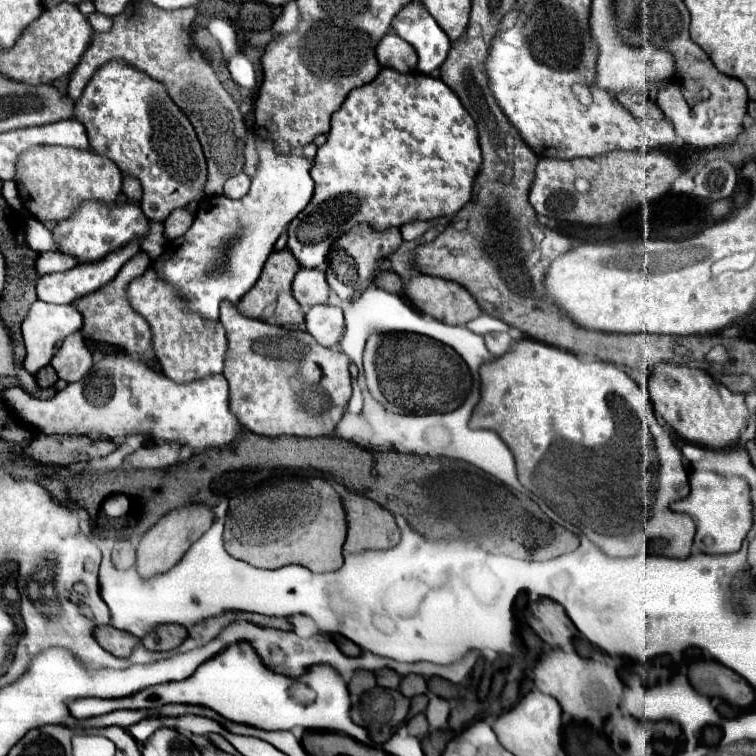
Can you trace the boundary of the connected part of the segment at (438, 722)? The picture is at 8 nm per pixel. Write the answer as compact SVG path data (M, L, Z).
M430 694L430 702L428 702L428 708L426 708L426 718L430 722L430 728L432 730L446 728L448 714L450 714L448 700L444 700L444 698L436 696L436 694Z

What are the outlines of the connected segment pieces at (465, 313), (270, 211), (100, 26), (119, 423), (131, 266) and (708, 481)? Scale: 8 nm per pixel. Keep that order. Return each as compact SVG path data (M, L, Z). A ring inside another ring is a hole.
M416 274L404 284L404 296L422 312L444 324L464 326L482 310L476 300L456 282Z
M256 138L258 168L252 178L250 192L240 200L226 202L226 196L208 196L200 202L196 220L190 230L172 240L152 268L160 280L174 288L186 302L186 310L202 316L206 322L218 322L222 300L238 304L242 296L256 284L266 258L284 228L308 206L314 196L310 178L312 160L302 152L278 152L272 140Z
M92 12L92 14L88 16L88 20L90 20L90 24L92 24L92 28L94 28L96 32L104 32L104 30L108 30L108 28L112 26L112 18L110 18L110 16L104 16L104 14L100 14L100 12Z
M126 352L106 354L100 362L96 362L90 372L60 390L50 400L38 400L24 392L22 388L10 388L4 392L10 400L12 408L20 414L20 418L44 434L86 434L86 436L106 436L106 438L124 438L128 434L152 434L168 442L188 444L196 452L210 448L210 446L224 446L232 442L238 432L240 424L234 414L228 410L228 380L222 374L212 374L194 382L178 384L170 380L166 374L152 370L144 360L136 360Z
M138 252L138 256L132 256L122 266L122 272L118 272L114 282L110 282L110 284L106 284L106 288L102 288L102 292L94 292L94 296L86 296L86 300L74 302L74 304L78 304L78 310L84 316L84 326L82 326L84 336L90 336L94 340L100 340L100 342L106 342L112 346L122 346L134 354L144 354L146 350L150 350L150 346L152 346L150 326L140 314L136 314L130 308L130 304L126 300L126 286L136 276L142 276L144 270L148 270L148 268L150 268L150 258L144 252Z
M694 468L690 470L688 480L690 480L690 494L686 496L686 500L682 498L670 504L670 510L692 516L696 524L694 548L706 554L738 552L742 546L742 540L746 538L746 534L754 524L748 482L742 476L724 476L718 472L706 472L706 470L694 470Z

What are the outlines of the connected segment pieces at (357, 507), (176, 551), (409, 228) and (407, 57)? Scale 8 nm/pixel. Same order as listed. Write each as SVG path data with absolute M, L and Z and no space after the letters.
M356 492L342 494L342 504L348 522L344 542L346 552L360 552L362 548L388 548L398 542L398 526L386 508Z
M206 504L180 506L172 512L168 512L166 516L162 516L140 538L140 544L138 544L138 550L136 550L136 558L140 560L140 564L136 564L138 572L142 572L142 576L154 576L158 572L170 570L182 558L186 548L190 548L190 544L194 540L198 540L198 536L202 536L202 532L206 532L212 522L214 522L214 514L212 514L212 508L206 506Z
M426 220L426 222L410 222L410 224L406 224L406 226L402 226L400 228L400 232L402 232L402 238L404 240L416 240L418 236L422 236L428 228L432 228L432 226L438 226L438 224L442 224L442 220Z
M388 32L380 40L380 44L376 46L376 58L382 68L392 68L402 74L414 72L418 62L414 48L410 48L410 44L406 44L406 40L396 36L394 32Z

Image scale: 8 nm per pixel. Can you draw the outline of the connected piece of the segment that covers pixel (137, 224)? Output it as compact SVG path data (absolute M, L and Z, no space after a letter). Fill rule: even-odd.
M86 200L78 206L70 218L60 220L52 228L54 242L60 252L78 260L78 264L94 264L108 254L124 248L130 242L142 240L150 232L150 220L144 216L138 204L104 204L98 200Z

